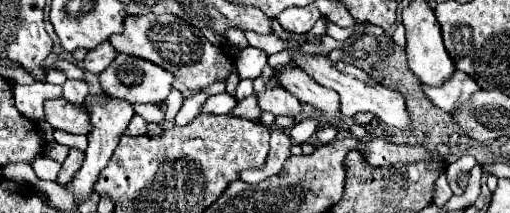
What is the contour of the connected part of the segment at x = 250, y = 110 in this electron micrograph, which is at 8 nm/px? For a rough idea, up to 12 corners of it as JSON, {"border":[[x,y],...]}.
{"border":[[256,93],[238,101],[230,115],[260,123]]}

